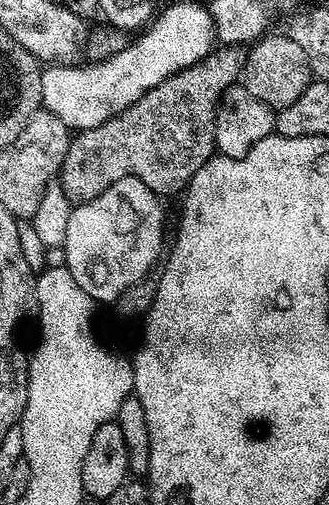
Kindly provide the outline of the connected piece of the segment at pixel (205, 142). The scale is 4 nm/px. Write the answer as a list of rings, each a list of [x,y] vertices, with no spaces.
[[[220,46],[193,66],[170,75],[165,81],[161,81],[161,85],[149,89],[149,93],[142,95],[117,117],[106,119],[96,127],[80,130],[72,138],[69,153],[65,153],[63,169],[57,176],[58,184],[63,188],[67,200],[72,205],[88,203],[93,201],[93,197],[101,197],[101,193],[105,193],[109,185],[117,185],[128,177],[146,183],[154,195],[178,196],[191,182],[191,178],[198,175],[216,154],[215,111],[223,94],[240,82],[244,58],[244,52],[238,46]]]

